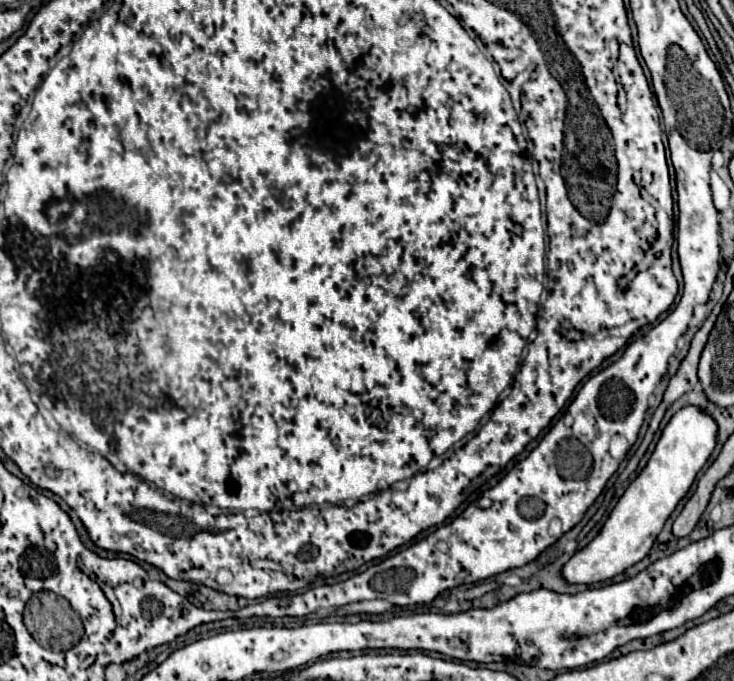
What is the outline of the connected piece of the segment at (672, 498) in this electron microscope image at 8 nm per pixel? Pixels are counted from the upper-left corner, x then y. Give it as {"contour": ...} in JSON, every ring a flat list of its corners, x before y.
{"contour":[[698,407,680,409,664,427,662,437,642,473,630,483,626,493,604,523,600,535,596,535,582,551,578,551,564,565,564,579,568,583,600,583,622,573,630,565,644,559,656,541,666,519,672,515,680,499,688,493,698,471,706,465,712,449,716,447,718,427,710,415,704,415]]}

